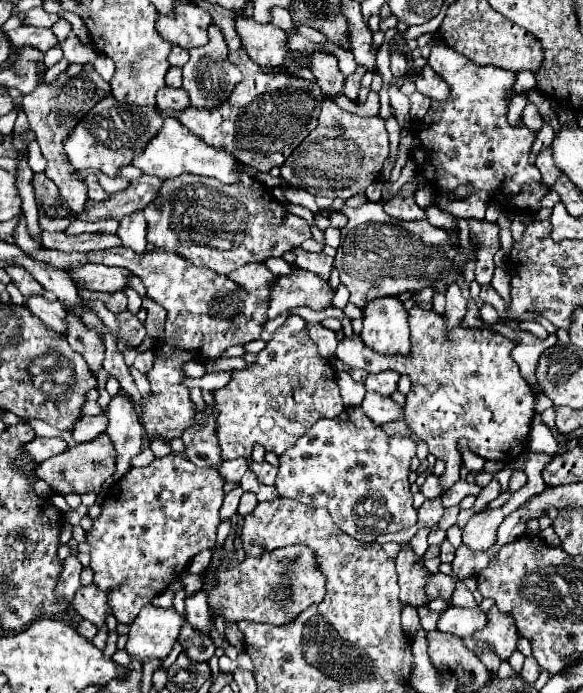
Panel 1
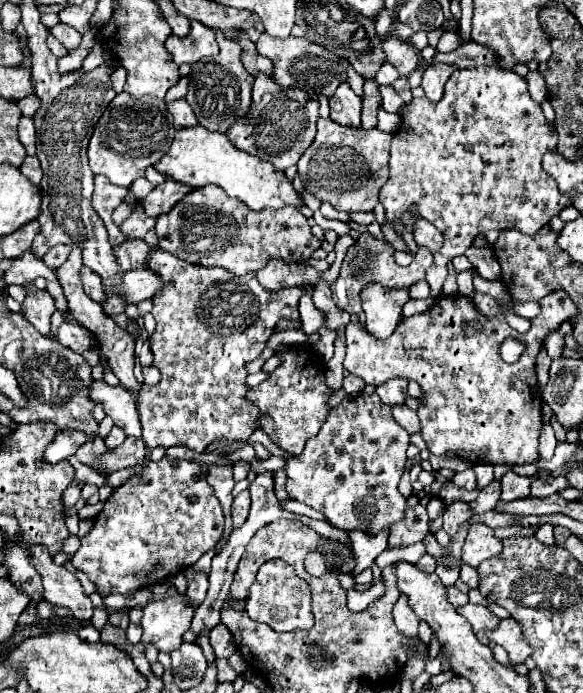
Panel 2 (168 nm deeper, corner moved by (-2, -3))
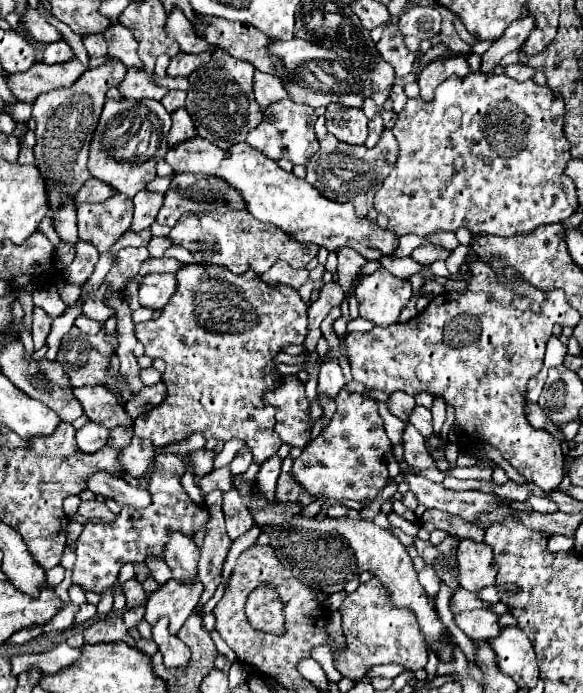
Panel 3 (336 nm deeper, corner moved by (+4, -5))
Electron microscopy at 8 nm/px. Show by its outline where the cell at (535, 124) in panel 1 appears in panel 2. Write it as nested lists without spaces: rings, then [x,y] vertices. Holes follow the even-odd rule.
[[[529,71],[529,75],[525,77],[527,85],[529,85],[529,93],[531,99],[537,103],[543,103],[547,99],[547,89],[545,89],[545,79],[537,73],[537,71]]]

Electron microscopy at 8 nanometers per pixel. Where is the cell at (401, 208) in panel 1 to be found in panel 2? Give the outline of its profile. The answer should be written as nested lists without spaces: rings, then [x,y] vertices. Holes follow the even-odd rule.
[[[413,219],[413,237],[417,245],[425,245],[431,253],[439,251],[439,247],[443,245],[443,235],[439,235],[437,227],[431,227],[431,223],[427,223],[427,219]]]

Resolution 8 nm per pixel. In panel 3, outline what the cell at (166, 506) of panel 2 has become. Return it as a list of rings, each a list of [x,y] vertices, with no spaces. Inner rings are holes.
[[[159,455],[153,465],[155,469],[149,481],[153,503],[147,509],[137,511],[131,507],[123,507],[115,523],[87,523],[83,527],[77,539],[77,563],[73,569],[75,585],[81,585],[87,591],[103,593],[103,589],[111,587],[117,581],[123,563],[141,563],[147,555],[161,557],[163,545],[169,539],[171,531],[183,531],[189,537],[193,537],[199,529],[205,531],[209,513],[205,507],[197,507],[181,487],[181,475],[185,473],[185,465],[181,463],[181,459],[177,455]]]

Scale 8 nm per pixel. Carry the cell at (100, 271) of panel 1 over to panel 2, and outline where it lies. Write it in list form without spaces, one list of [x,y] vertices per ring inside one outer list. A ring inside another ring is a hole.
[[[131,269],[125,271],[119,287],[117,287],[127,303],[139,303],[145,299],[151,299],[159,289],[161,281],[153,271],[143,269]]]

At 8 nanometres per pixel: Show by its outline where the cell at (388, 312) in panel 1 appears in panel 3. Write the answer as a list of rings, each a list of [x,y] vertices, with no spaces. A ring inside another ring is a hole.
[[[383,267],[371,275],[363,275],[357,281],[355,293],[359,301],[359,317],[373,321],[377,327],[397,323],[403,305],[413,295],[409,279],[399,279]]]

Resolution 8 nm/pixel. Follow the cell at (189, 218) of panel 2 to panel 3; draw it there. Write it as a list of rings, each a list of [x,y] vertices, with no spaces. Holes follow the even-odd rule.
[[[227,211],[225,215],[221,215],[221,213],[205,213],[201,217],[199,215],[185,215],[171,229],[169,237],[173,239],[175,245],[183,245],[185,249],[189,249],[199,265],[221,265],[221,267],[227,267],[227,269],[231,269],[233,273],[239,273],[239,275],[245,273],[245,271],[255,271],[257,275],[261,275],[269,267],[273,267],[273,263],[279,261],[279,259],[285,259],[291,267],[301,269],[313,257],[317,257],[317,253],[319,253],[319,245],[299,243],[295,239],[289,239],[287,233],[267,233],[265,225],[261,225],[261,221],[257,221],[255,217],[249,217],[247,211]]]

